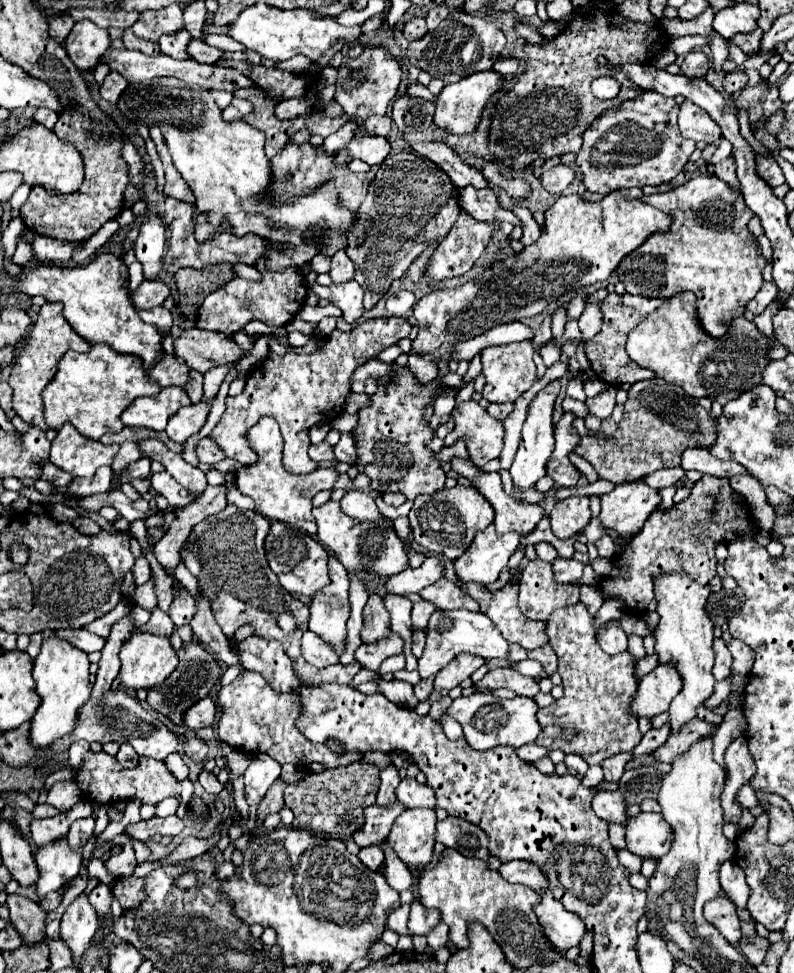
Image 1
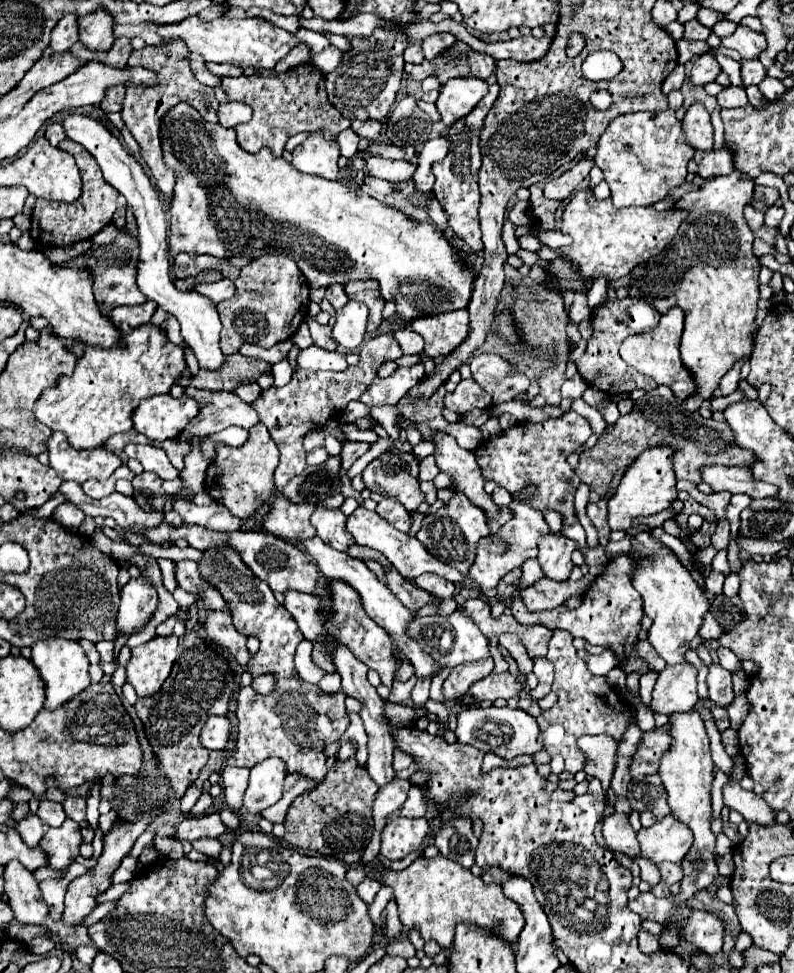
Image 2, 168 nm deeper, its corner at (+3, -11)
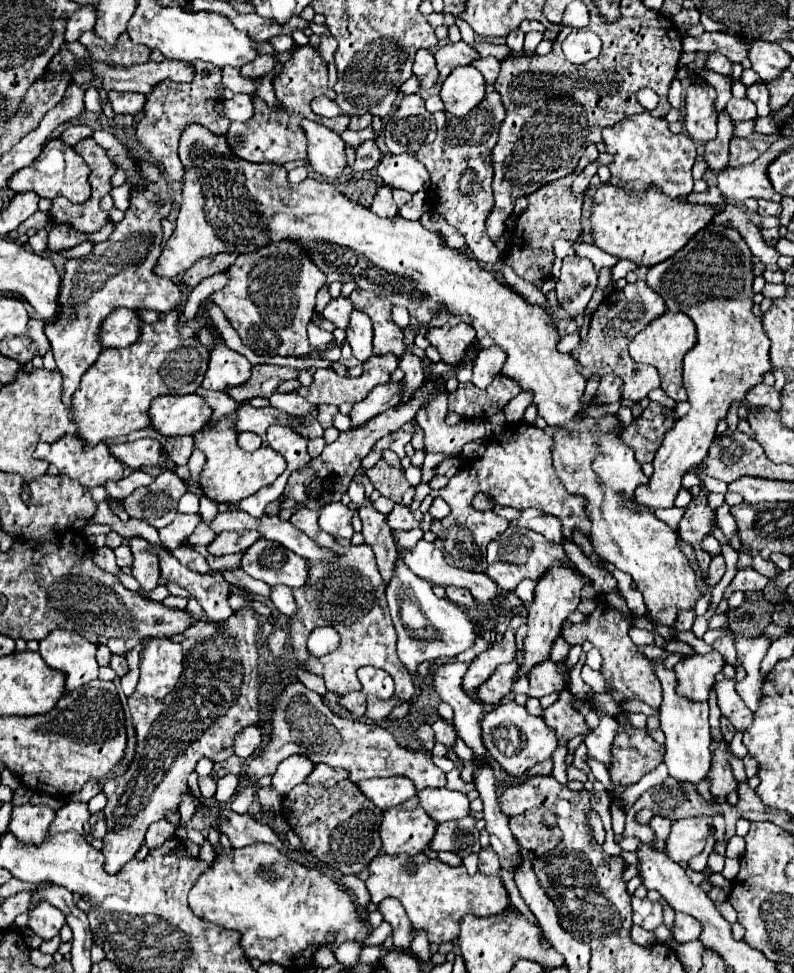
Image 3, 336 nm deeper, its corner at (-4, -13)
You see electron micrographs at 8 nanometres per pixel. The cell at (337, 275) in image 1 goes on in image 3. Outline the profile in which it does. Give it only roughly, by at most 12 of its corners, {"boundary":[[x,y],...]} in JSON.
{"boundary":[[332,299],[322,317],[338,329],[346,329],[352,313],[352,301]]}

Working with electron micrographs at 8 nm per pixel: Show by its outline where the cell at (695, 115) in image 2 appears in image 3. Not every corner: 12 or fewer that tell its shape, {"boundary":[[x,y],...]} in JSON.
{"boundary":[[692,83],[684,129],[700,143],[716,137],[716,91]]}

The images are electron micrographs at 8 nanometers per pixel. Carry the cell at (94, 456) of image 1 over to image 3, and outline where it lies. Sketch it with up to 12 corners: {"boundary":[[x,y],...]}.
{"boundary":[[76,435],[38,443],[34,457],[84,487],[124,477],[106,445]]}

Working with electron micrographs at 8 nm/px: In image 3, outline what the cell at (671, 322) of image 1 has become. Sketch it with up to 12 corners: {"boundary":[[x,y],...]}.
{"boundary":[[666,311],[630,341],[636,363],[658,369],[670,399],[686,401],[682,359],[696,326]]}

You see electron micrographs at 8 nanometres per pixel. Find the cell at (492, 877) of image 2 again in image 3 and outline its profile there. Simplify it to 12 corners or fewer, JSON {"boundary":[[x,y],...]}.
{"boundary":[[492,847],[478,853],[478,869],[498,875],[500,861]]}

